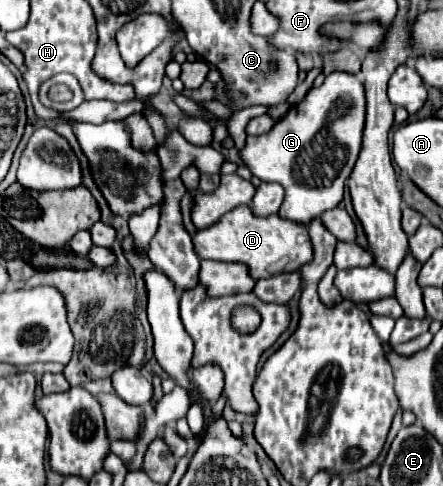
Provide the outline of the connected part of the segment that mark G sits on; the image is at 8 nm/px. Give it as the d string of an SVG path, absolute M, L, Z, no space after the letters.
M334 71L320 87L312 87L270 133L246 137L246 147L240 151L242 163L262 181L276 181L286 189L280 217L308 225L314 217L334 209L342 201L346 179L362 147L364 115L362 81L356 75Z

